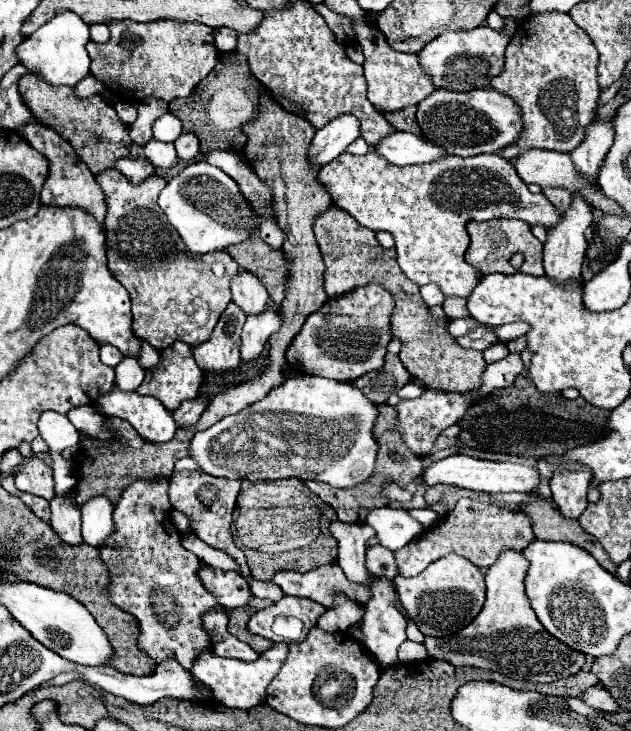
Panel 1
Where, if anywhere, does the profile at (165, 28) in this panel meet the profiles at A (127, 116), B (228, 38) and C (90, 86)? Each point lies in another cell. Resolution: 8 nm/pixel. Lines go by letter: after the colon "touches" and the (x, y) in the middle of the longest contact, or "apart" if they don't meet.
A: touches (126, 102)
B: touches (215, 44)
C: touches (99, 80)

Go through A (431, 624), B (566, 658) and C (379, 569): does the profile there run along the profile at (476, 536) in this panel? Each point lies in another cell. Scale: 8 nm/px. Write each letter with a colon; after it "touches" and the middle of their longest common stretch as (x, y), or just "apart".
A: touches (439, 558)
B: touches (504, 551)
C: touches (395, 562)

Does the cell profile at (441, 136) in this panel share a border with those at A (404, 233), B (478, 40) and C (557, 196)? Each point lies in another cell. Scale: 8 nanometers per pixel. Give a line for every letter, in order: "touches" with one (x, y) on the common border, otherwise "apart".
A: touches (471, 156)
B: touches (462, 91)
C: apart

